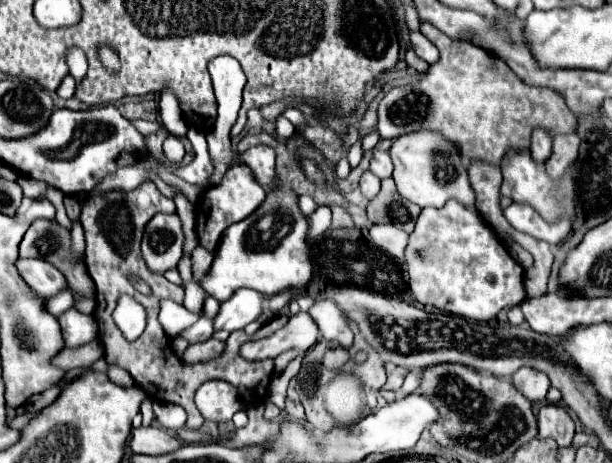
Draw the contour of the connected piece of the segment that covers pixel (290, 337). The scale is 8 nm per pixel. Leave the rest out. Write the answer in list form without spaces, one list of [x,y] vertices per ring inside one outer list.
[[[300,311],[292,315],[288,323],[274,335],[244,343],[240,347],[240,355],[250,361],[260,361],[260,359],[274,359],[288,349],[298,349],[306,353],[318,339],[320,339],[318,327],[314,325],[314,321],[310,321],[308,313]]]

